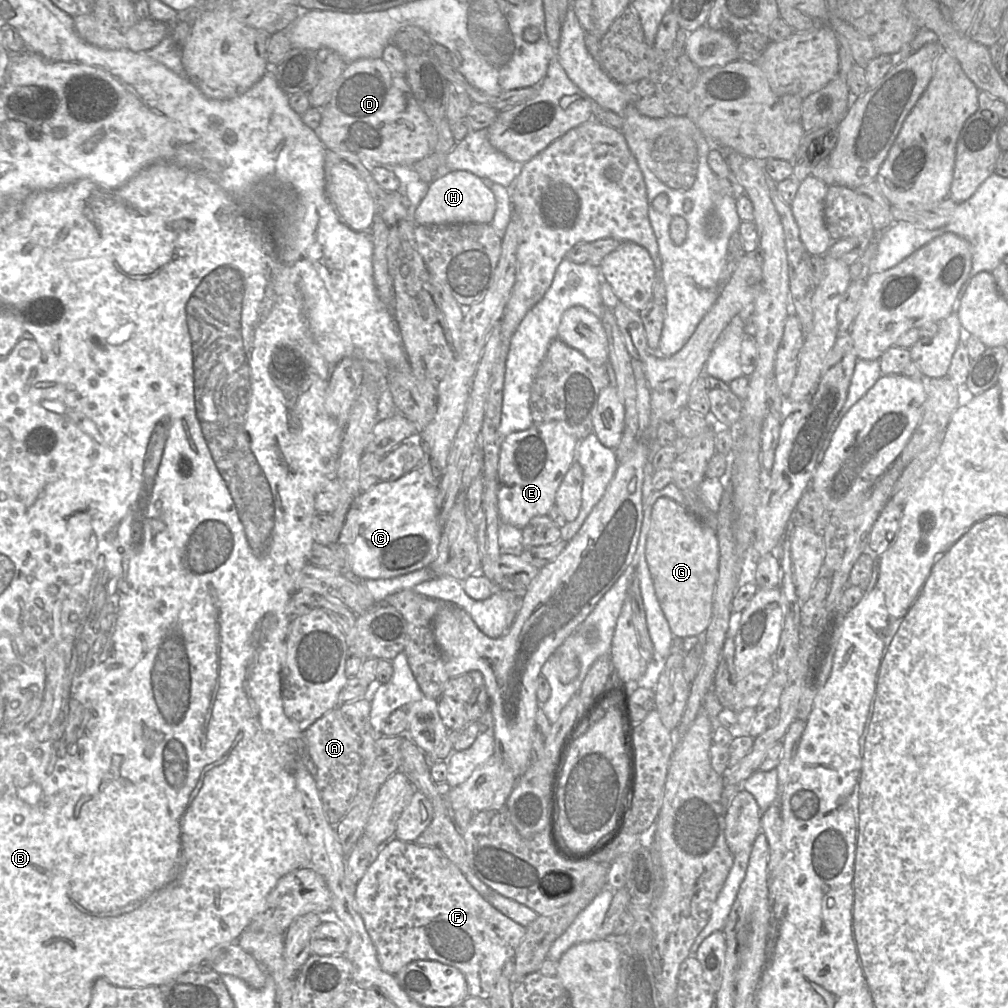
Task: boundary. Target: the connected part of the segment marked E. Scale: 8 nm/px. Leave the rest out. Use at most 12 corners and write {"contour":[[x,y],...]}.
{"contour":[[557,421],[502,440],[501,523],[548,514],[579,441]]}

